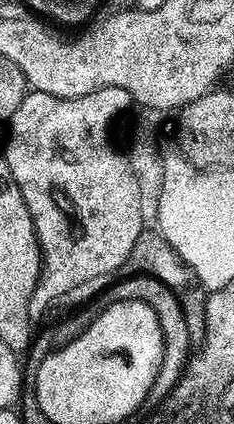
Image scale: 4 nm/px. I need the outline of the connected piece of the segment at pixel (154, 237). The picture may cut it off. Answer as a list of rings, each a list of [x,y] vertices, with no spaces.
[[[144,229],[132,245],[132,252],[126,258],[119,271],[121,276],[130,278],[134,275],[150,275],[156,277],[162,284],[174,292],[181,303],[188,328],[189,345],[191,350],[200,350],[205,344],[207,335],[206,327],[206,300],[207,290],[202,288],[194,271],[186,263],[182,262],[178,254],[168,245],[160,231],[156,229]]]

